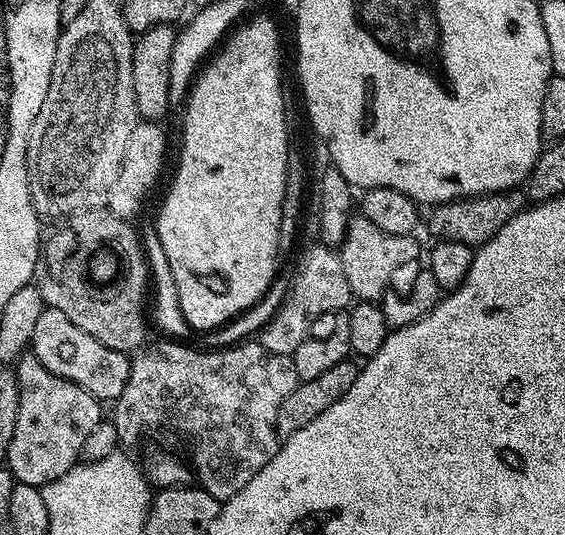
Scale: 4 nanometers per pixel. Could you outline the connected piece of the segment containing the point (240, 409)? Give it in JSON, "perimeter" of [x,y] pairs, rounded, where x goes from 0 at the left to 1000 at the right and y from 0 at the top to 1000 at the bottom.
{"perimeter":[[[322,637],[290,639],[297,641],[260,647],[232,669],[227,720],[219,720],[219,735],[198,753],[198,789],[209,826],[230,839],[257,798],[265,806],[288,798],[329,834],[336,849],[333,865],[349,901],[377,933],[398,936],[418,929],[418,921],[425,921],[425,914],[432,914],[492,843],[496,815],[488,802],[488,772],[496,772],[503,742],[510,742],[531,714],[520,673],[512,664],[474,660],[457,637],[400,645],[395,656],[349,656],[343,649],[327,649],[329,641]]]}

